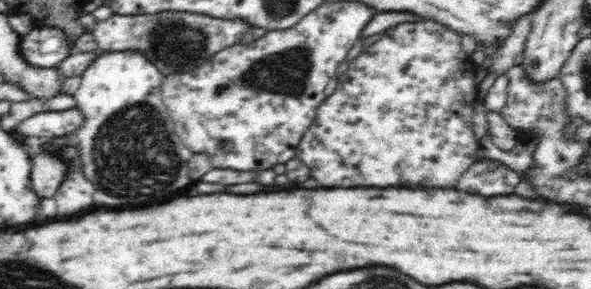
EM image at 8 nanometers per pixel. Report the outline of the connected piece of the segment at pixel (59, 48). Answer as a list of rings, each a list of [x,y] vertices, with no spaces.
[[[44,27],[21,35],[19,52],[30,66],[56,68],[66,57],[76,52],[73,44],[60,29]]]

